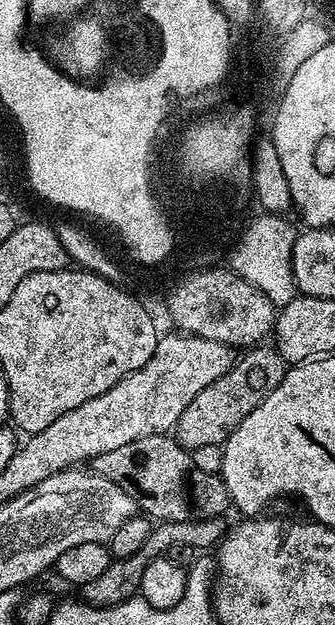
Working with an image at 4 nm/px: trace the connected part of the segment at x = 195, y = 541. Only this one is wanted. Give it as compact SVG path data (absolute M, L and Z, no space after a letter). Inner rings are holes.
M212 518L209 520L173 520L156 523L151 529L151 536L145 538L145 546L141 546L141 550L137 550L137 554L124 560L112 559L109 570L105 570L105 574L101 574L101 578L93 578L93 582L82 585L82 599L88 604L94 604L97 608L108 608L114 604L132 600L139 591L141 574L145 574L145 566L150 560L170 553L176 546L186 546L188 549L190 549L189 547L214 549L223 538L225 531L223 522L222 519Z

